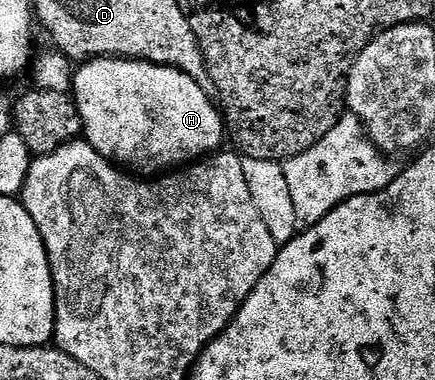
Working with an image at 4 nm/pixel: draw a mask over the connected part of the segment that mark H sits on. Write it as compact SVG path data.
M96 57L79 64L73 74L72 96L82 120L84 139L101 157L146 179L154 179L167 171L189 166L221 150L222 137L224 141L224 118L219 106L212 100L211 94L206 94L198 84L199 78L190 77L172 65L157 65L155 61Z

